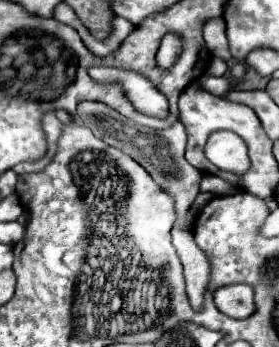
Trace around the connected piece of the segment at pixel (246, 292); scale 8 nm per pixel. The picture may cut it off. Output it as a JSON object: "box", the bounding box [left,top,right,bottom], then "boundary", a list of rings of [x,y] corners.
{"box":[214,284,256,319],"boundary":[[[247,284],[225,286],[214,292],[214,303],[227,316],[245,319],[256,310],[254,288]]]}

